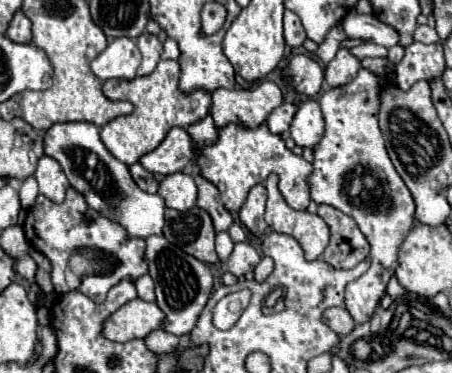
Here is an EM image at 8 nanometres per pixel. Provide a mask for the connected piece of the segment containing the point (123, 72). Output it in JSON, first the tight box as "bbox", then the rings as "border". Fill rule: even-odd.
{"bbox":[90,38,140,80],"border":[[[118,38],[108,44],[108,48],[92,60],[90,68],[98,80],[132,80],[136,68],[140,66],[140,50],[134,40]]]}

